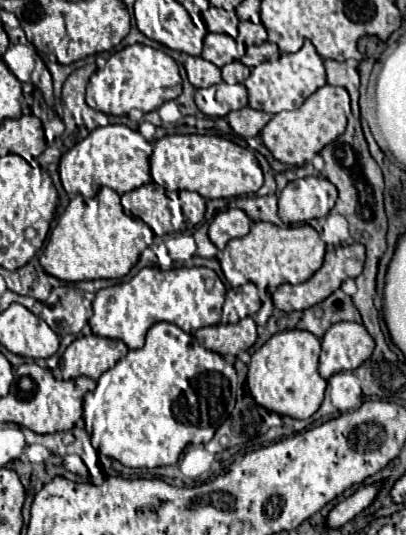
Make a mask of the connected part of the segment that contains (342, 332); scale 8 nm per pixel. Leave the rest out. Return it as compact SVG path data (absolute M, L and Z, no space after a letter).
M337 322L321 338L319 374L327 380L337 372L355 370L373 352L375 342L357 322Z

